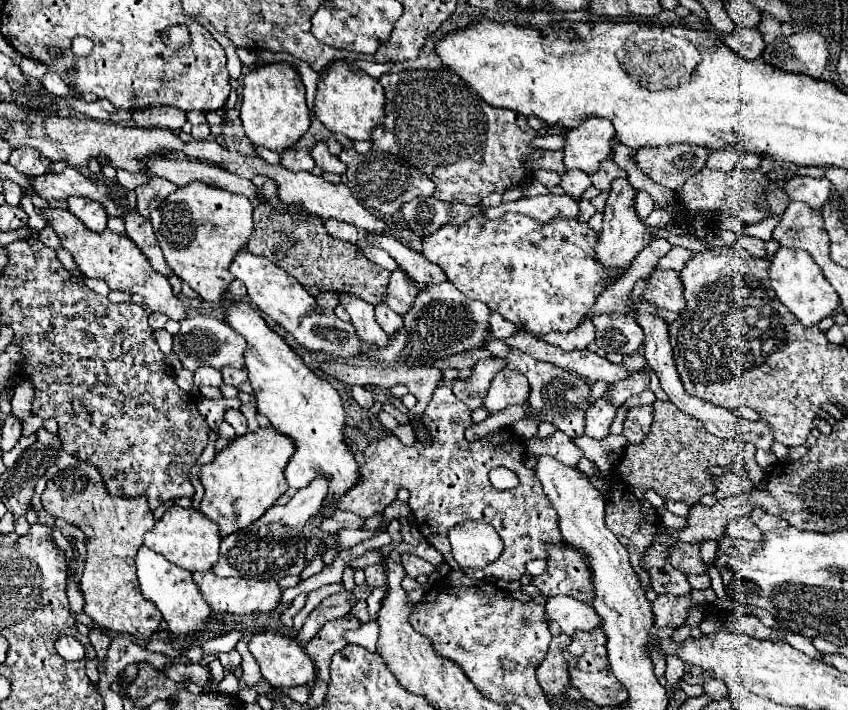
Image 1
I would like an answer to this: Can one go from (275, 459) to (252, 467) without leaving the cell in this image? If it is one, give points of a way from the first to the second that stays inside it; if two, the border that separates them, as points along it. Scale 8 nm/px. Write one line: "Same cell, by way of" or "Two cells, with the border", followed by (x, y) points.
Same cell, by way of (264, 463)

